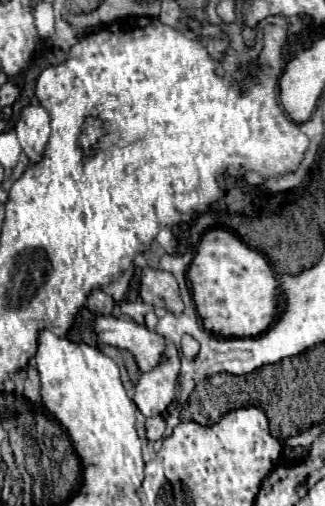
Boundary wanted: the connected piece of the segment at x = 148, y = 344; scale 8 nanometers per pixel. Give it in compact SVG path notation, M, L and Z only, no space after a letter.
M98 316L94 320L94 332L100 344L130 350L142 372L154 368L162 360L164 338L150 332L146 326L136 324L134 320Z

